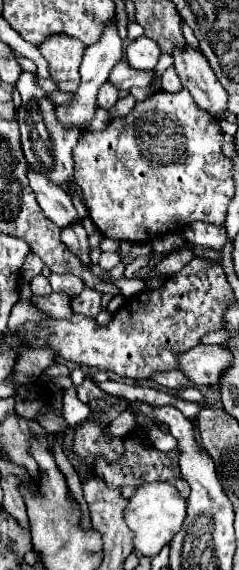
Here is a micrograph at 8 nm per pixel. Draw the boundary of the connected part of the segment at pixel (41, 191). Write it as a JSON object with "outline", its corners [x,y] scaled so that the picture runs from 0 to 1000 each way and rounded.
{"outline":[[[121,295],[121,319],[155,344],[163,361],[180,365],[188,379],[213,389],[230,389],[247,400],[280,400],[289,393],[331,389],[322,368],[264,330],[222,326],[205,312],[188,312],[180,305],[146,305],[130,295]]]}

